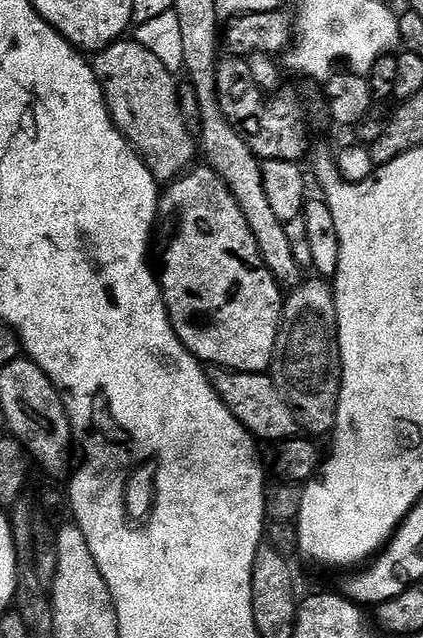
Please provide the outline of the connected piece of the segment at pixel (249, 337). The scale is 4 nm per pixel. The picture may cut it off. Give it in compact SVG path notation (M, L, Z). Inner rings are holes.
M201 163L190 168L188 173L177 178L168 186L169 189L160 194L159 205L162 210L177 209L177 230L173 233L173 238L169 241L169 246L165 249L165 258L159 265L159 280L165 294L165 305L169 309L169 317L173 320L173 330L179 335L179 339L191 351L198 361L209 367L219 369L234 369L236 373L265 373L272 366L273 352L277 350L277 336L281 330L281 314L283 312L283 290L271 275L271 271L263 263L263 255L259 251L259 243L255 243L255 235L247 223L247 215L239 207L235 195L219 179L219 175L208 165Z

